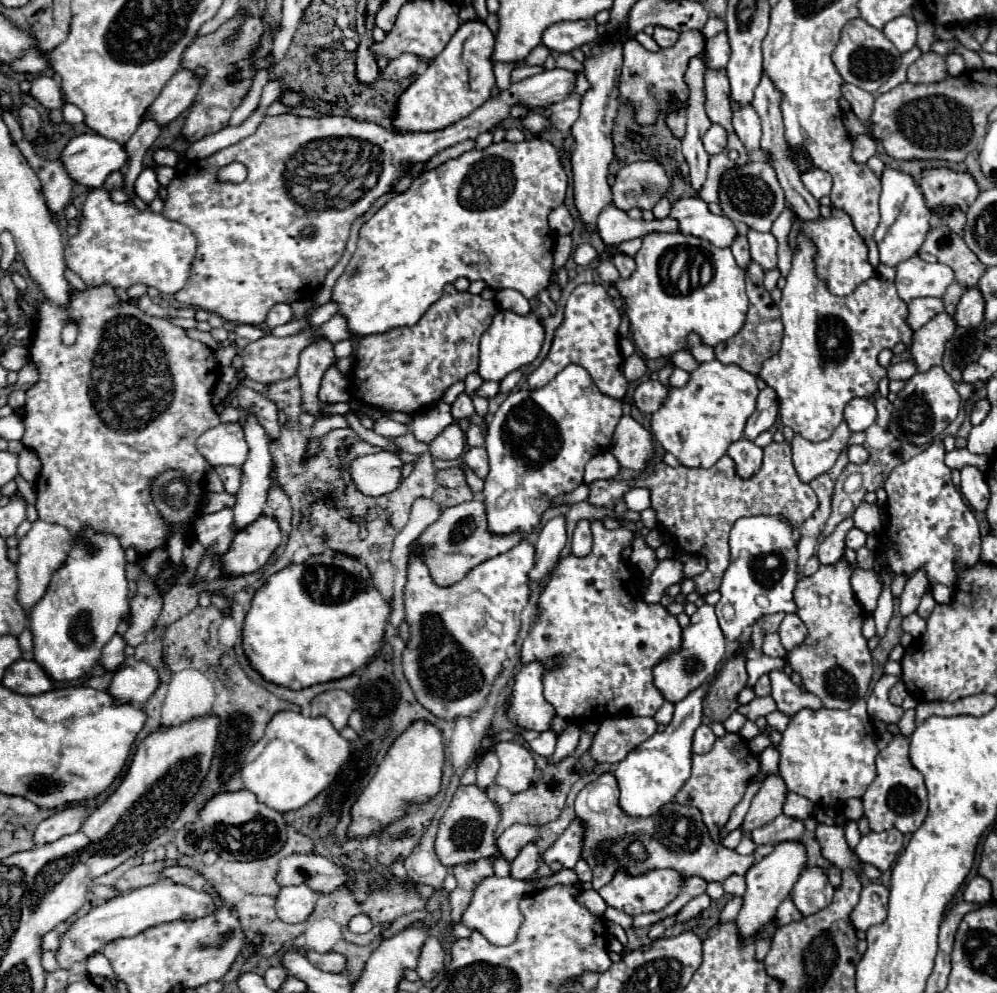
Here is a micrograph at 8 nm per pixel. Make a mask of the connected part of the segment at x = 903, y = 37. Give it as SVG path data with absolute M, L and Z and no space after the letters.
M895 17L883 27L883 33L901 53L905 53L915 45L917 25L915 25L915 19L911 17Z

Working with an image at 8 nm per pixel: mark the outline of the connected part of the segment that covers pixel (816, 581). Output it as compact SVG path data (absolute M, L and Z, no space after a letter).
M845 557L833 565L821 565L817 573L801 577L795 587L797 615L807 627L805 641L787 657L793 671L803 675L803 687L817 695L827 709L847 709L867 695L873 663L867 639L861 633L863 607L851 589L851 567Z

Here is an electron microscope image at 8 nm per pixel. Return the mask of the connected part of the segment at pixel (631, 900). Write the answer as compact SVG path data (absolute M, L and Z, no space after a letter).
M619 867L613 879L599 889L599 895L605 899L609 907L615 907L629 917L641 915L641 913L653 913L653 911L663 911L685 887L685 877L675 871L675 869L651 869L641 875L631 875L625 867Z

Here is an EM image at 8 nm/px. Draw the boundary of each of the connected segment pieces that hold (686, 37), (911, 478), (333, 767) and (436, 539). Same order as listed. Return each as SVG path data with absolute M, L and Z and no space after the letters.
M699 31L681 33L675 47L661 49L659 53L647 51L633 37L623 43L623 73L619 77L619 99L635 103L637 123L641 123L641 125L653 123L657 113L667 105L671 95L675 95L677 99L687 103L687 85L683 81L683 73L687 69L689 59L695 55L703 55L703 51L705 51L705 43L703 43L703 35Z
M937 439L925 451L895 467L887 477L887 527L883 537L887 537L889 543L883 541L883 549L891 571L911 575L915 569L923 567L929 583L953 587L955 559L971 567L971 563L979 559L981 537L977 519L953 485L951 469L943 463L943 457L943 441Z
M279 711L269 721L265 735L247 753L241 767L241 779L245 787L255 793L259 803L287 813L303 807L317 793L329 787L349 753L349 741L335 731L329 719L303 717L295 711Z
M467 501L457 507L449 507L441 513L441 517L431 523L411 545L411 553L421 557L427 565L431 579L437 587L451 587L459 583L473 567L479 563L497 557L505 551L509 551L515 543L519 543L521 535L491 535L487 531L487 521L483 515L483 503L481 501Z

